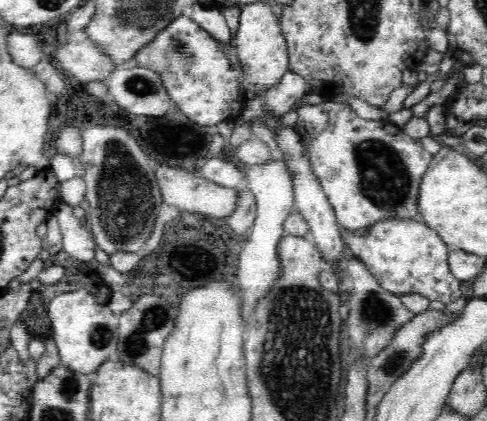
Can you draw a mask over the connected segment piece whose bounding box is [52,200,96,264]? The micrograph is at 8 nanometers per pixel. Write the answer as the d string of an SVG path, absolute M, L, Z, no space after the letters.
M61 200L55 204L52 214L58 222L58 228L60 228L60 234L62 234L62 246L72 259L82 260L82 264L88 264L95 259L96 245L94 245L93 236L88 226L83 226L81 220L74 216L72 207Z

